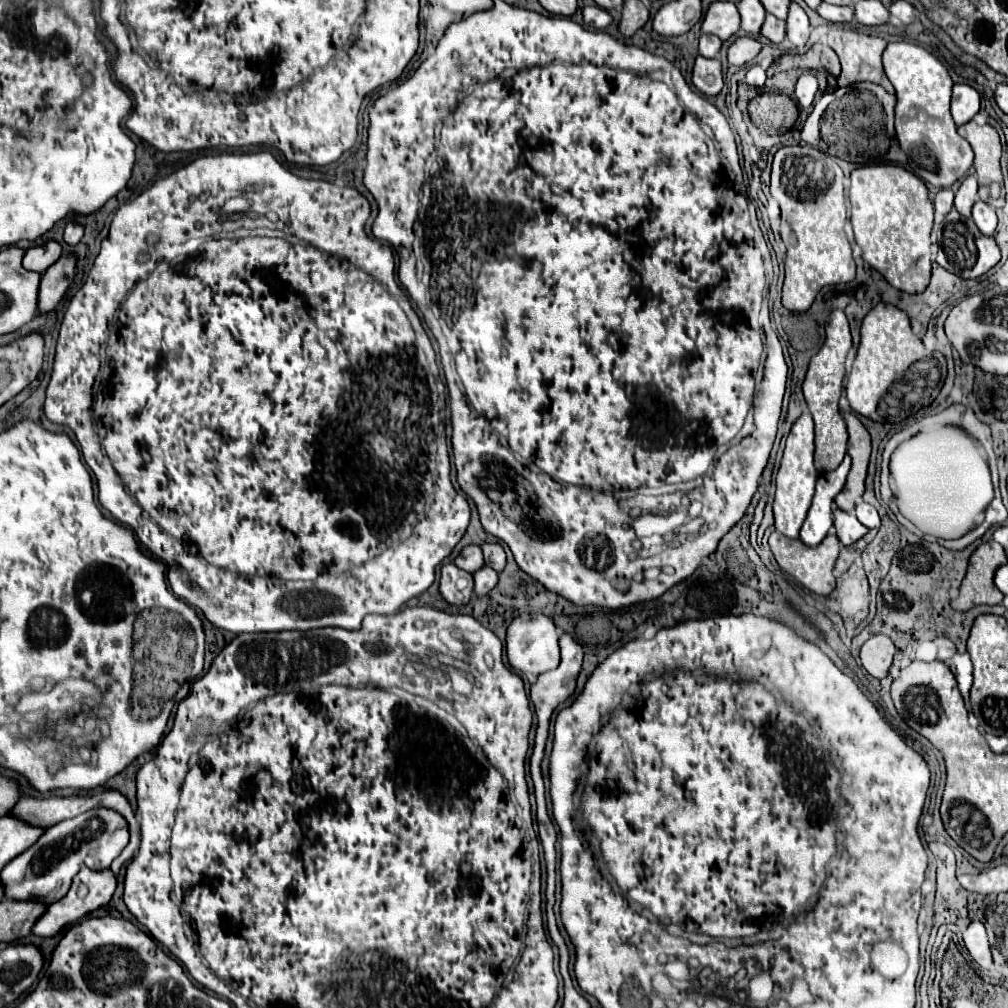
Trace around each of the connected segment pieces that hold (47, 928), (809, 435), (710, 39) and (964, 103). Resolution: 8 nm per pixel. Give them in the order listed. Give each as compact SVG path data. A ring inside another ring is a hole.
M81 867L81 871L75 875L75 879L71 883L69 893L63 899L59 899L59 901L55 901L55 903L51 903L47 907L47 911L35 923L33 933L37 937L53 937L53 935L57 935L63 927L67 927L67 925L83 919L87 913L107 905L111 901L113 893L115 893L115 889L117 889L117 875L111 869L107 869L107 871L91 871L89 867Z
M803 413L791 427L791 433L785 443L785 453L781 459L781 467L777 471L777 491L775 491L775 529L785 537L799 537L799 529L807 517L811 507L811 499L815 493L817 471L814 466L814 422L809 413Z
M707 33L701 35L701 39L699 39L699 53L703 57L717 57L719 49L721 49L721 39L719 37L707 35Z
M955 85L953 87L953 99L951 99L951 115L957 125L963 125L973 119L973 115L979 111L981 97L979 93L969 85Z

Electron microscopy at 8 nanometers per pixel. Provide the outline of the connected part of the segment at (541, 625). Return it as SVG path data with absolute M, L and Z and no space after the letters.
M525 613L511 621L507 627L507 661L509 665L523 675L541 675L545 671L551 671L561 661L561 649L559 649L559 635L555 629L555 623L543 615L543 613Z

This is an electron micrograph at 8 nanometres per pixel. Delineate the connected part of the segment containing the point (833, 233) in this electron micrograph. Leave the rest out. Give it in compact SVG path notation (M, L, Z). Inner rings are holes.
M783 147L773 157L771 171L771 195L781 207L781 239L787 247L785 257L785 283L783 283L783 307L789 311L807 311L825 285L849 283L855 279L855 261L851 257L851 243L845 233L847 209L843 195L843 171L835 163L835 157L817 151L815 147Z

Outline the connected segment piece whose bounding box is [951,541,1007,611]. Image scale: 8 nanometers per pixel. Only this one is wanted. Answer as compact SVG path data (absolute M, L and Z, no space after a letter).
M995 541L981 543L971 559L967 575L961 583L961 593L957 601L951 603L955 611L969 611L975 605L997 605L1003 601L1003 593L993 583L993 573L999 565L1007 563L1003 547Z

